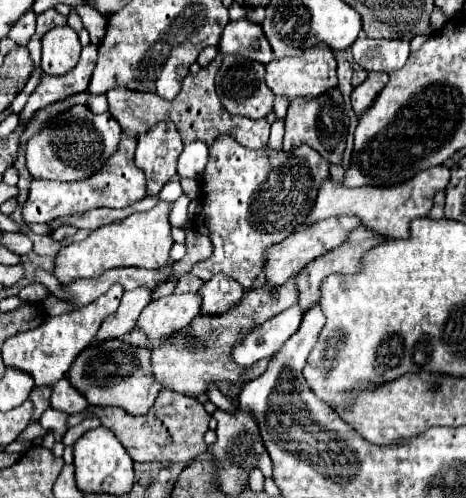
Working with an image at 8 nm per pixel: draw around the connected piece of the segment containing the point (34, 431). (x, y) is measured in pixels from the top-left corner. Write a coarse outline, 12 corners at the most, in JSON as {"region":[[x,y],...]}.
{"region":[[30,423],[17,440],[32,441],[47,434],[39,423]]}

